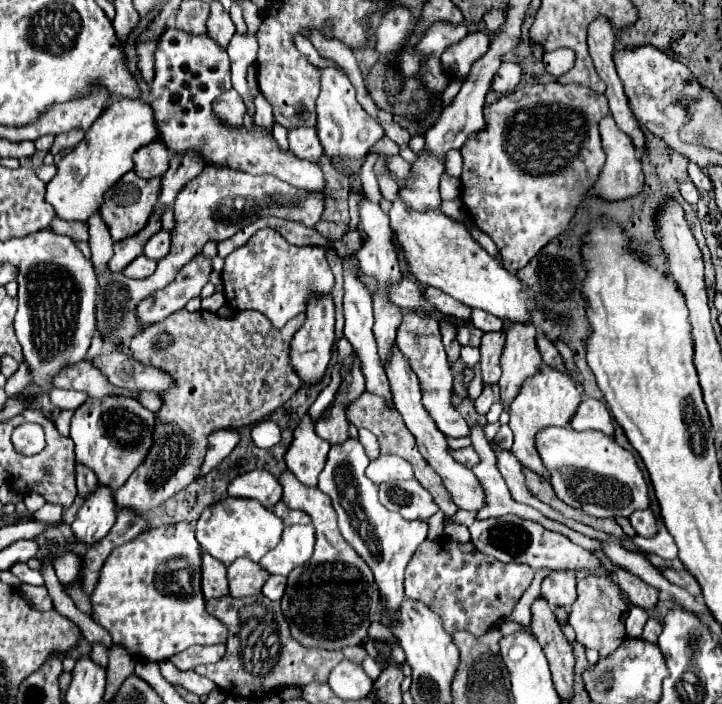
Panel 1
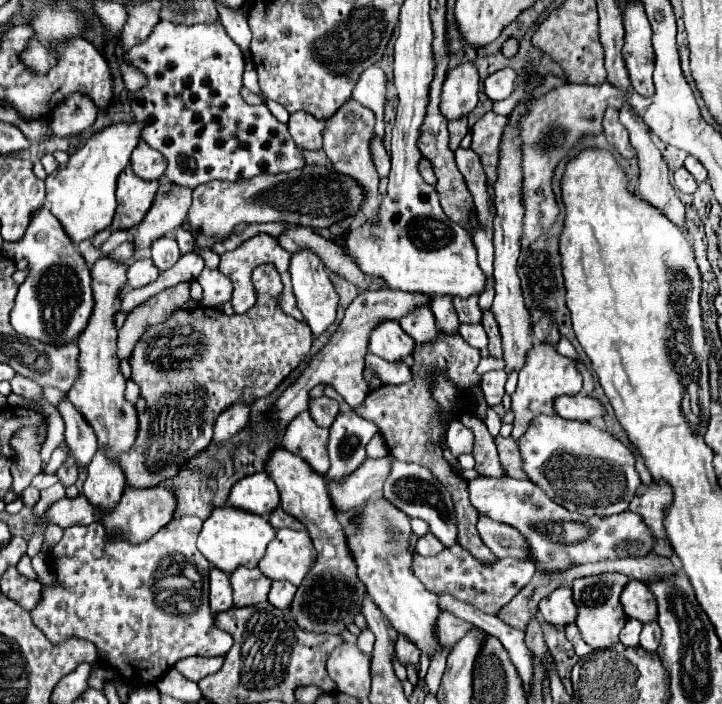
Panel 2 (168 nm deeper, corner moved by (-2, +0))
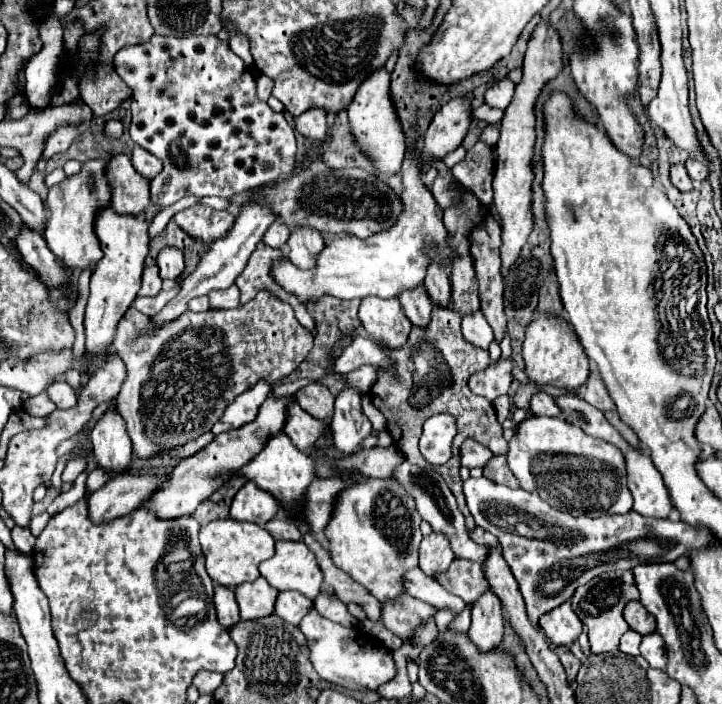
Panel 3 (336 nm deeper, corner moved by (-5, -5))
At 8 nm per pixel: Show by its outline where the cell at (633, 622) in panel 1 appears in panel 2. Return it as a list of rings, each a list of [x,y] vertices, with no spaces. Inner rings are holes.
[[[630,618],[630,620],[626,622],[626,626],[622,628],[622,632],[620,632],[620,642],[626,644],[626,646],[636,646],[636,644],[638,644],[640,630],[642,630],[642,622]]]

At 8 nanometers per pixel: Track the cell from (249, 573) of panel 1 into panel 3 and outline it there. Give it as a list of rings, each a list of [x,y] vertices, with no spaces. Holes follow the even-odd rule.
[[[259,577],[253,583],[243,583],[235,587],[237,605],[241,609],[243,619],[261,619],[273,613],[277,589],[273,589],[263,577]]]

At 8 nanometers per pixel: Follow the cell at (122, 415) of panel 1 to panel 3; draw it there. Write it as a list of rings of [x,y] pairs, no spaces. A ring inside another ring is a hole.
[[[111,207],[97,211],[95,235],[101,243],[103,259],[97,263],[97,267],[91,273],[91,295],[85,309],[85,333],[87,333],[87,349],[89,349],[87,353],[91,355],[109,349],[119,319],[125,315],[125,309],[137,297],[137,291],[141,287],[143,261],[149,251],[147,229],[149,225],[143,217],[121,215]]]

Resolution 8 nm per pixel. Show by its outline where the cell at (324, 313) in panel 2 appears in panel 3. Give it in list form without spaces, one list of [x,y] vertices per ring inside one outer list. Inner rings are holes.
[[[295,227],[287,241],[289,259],[299,269],[311,269],[315,265],[315,257],[325,247],[323,235],[313,227]]]

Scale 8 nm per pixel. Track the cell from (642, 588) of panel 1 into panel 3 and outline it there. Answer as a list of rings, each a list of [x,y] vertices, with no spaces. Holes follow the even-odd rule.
[[[631,601],[627,607],[625,607],[625,621],[627,625],[637,631],[639,635],[649,635],[649,633],[655,633],[655,617],[639,603],[639,601]]]

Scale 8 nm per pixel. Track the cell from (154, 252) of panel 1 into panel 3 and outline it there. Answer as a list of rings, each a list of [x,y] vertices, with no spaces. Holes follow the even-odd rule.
[[[175,247],[163,249],[159,253],[159,257],[157,257],[157,267],[161,271],[159,273],[161,279],[175,281],[183,273],[183,269],[185,269],[185,265],[183,265],[183,253],[179,249],[175,249]]]

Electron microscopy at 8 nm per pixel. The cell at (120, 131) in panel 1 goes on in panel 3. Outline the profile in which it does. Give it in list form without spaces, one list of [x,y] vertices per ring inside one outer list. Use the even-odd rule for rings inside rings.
[[[99,159],[87,161],[83,163],[83,169],[79,175],[67,177],[61,185],[55,185],[53,189],[49,189],[49,195],[47,195],[47,207],[51,215],[45,229],[45,241],[49,249],[53,251],[53,255],[71,273],[95,267],[103,257],[101,245],[97,243],[97,237],[93,235],[93,219],[101,207],[111,205],[111,193],[109,193],[109,183],[105,179],[105,167],[107,167],[107,161],[99,161]],[[91,177],[95,179],[93,191],[89,189]]]

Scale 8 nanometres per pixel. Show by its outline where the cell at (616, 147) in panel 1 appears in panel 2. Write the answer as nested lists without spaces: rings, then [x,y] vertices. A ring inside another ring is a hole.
[[[608,108],[604,114],[604,134],[606,134],[608,144],[612,148],[616,148],[622,154],[622,158],[634,158],[636,156],[632,144],[628,142],[626,128],[618,122],[618,110],[616,108]]]

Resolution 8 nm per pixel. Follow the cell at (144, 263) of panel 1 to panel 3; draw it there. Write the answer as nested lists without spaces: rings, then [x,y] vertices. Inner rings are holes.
[[[157,265],[145,267],[145,271],[143,271],[143,285],[139,289],[139,295],[141,297],[151,297],[151,295],[157,295],[159,291],[161,291],[161,279],[159,279]]]

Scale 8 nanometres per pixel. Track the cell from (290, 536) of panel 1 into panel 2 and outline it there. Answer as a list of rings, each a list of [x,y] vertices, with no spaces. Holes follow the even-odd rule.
[[[278,530],[276,538],[268,544],[258,568],[270,580],[288,580],[300,584],[316,560],[316,550],[306,530]]]

